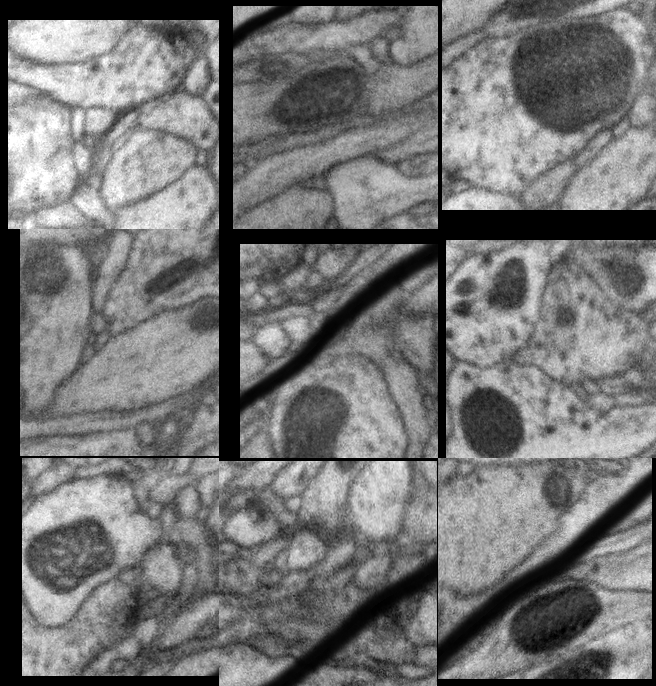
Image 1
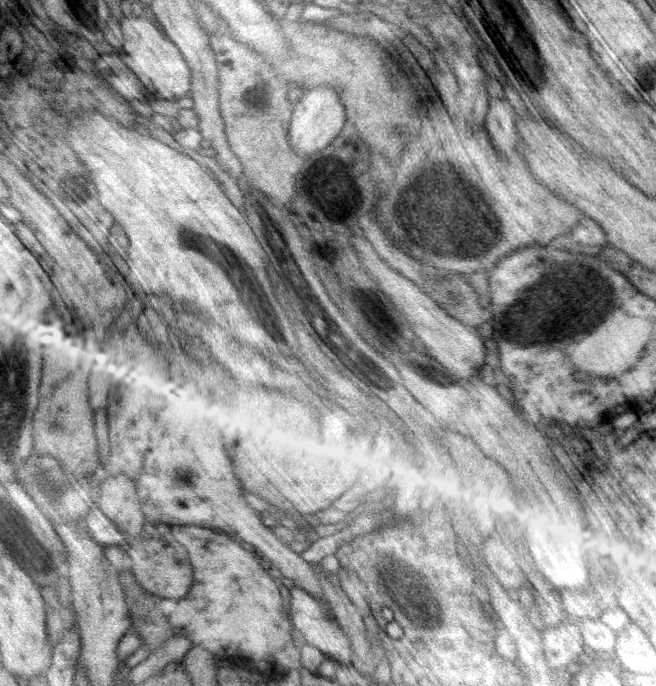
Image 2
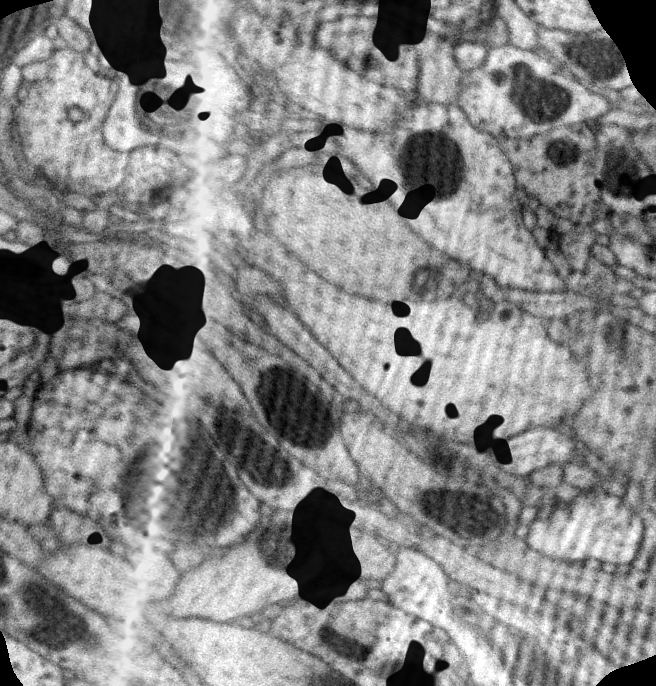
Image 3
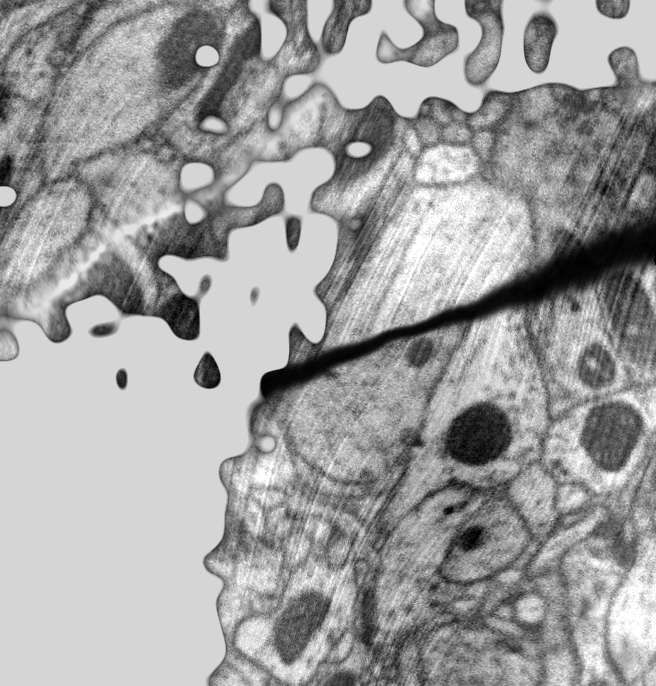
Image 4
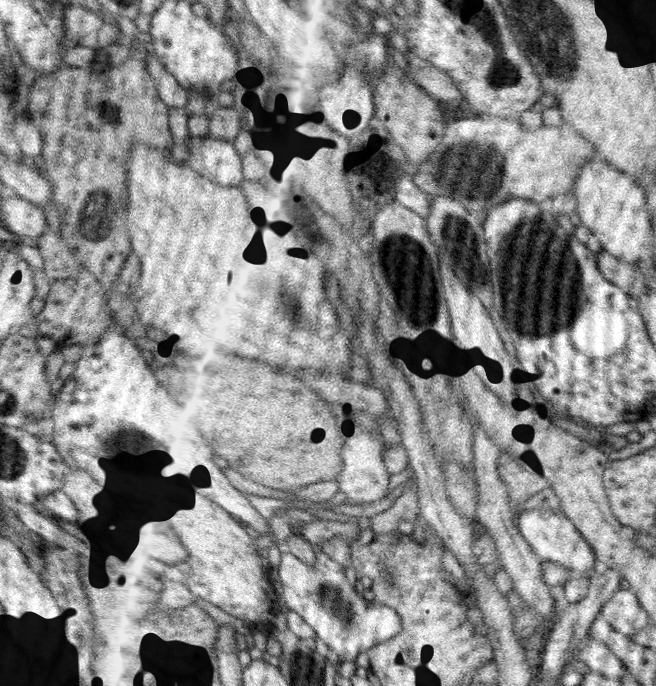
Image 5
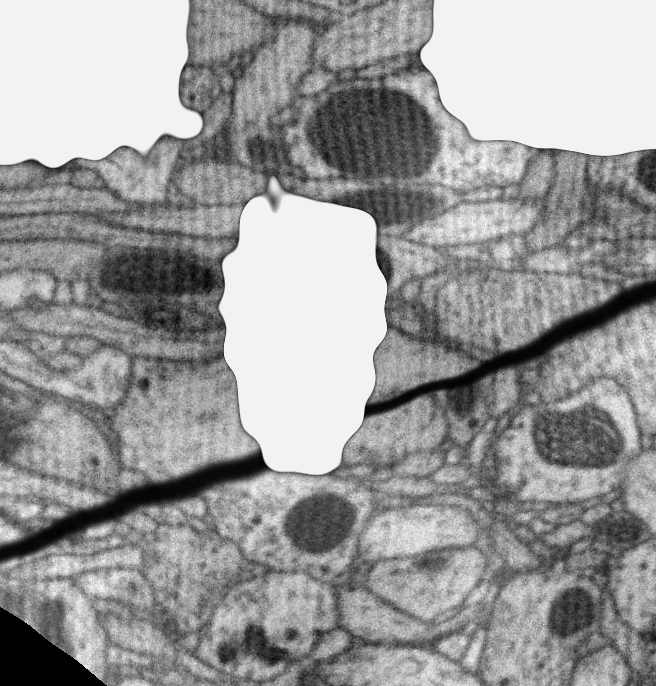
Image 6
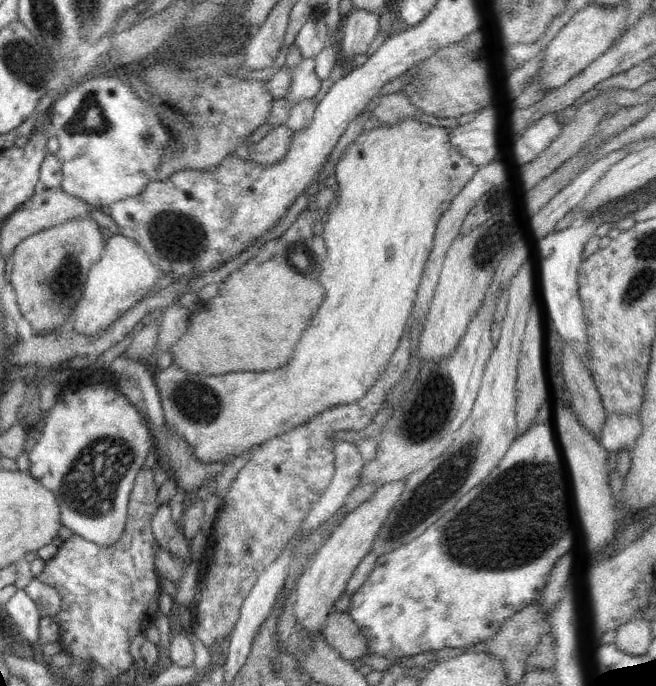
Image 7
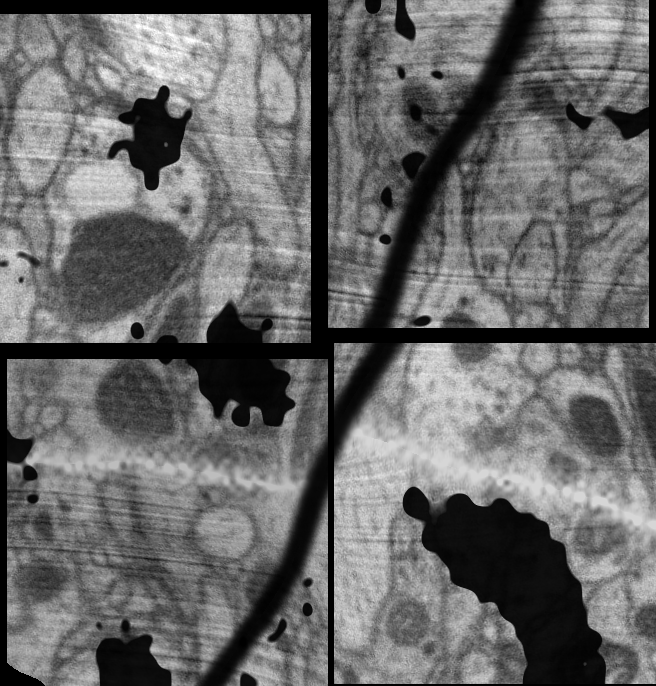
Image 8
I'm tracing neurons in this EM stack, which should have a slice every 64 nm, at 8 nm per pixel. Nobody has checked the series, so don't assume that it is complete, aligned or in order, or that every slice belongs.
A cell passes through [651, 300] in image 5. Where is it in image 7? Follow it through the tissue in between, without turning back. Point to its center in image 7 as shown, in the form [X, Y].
[460, 685]

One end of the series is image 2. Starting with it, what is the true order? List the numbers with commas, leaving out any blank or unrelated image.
2, 8, 5, 4, 3, 1, 6, 7

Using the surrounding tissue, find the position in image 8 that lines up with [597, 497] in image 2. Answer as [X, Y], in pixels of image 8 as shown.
[199, 79]

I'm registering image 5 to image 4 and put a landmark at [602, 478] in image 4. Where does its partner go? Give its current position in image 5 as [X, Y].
[18, 490]

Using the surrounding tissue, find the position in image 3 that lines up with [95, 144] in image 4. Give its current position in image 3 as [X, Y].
[208, 625]

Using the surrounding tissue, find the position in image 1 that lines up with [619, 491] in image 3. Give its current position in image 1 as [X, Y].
[397, 670]

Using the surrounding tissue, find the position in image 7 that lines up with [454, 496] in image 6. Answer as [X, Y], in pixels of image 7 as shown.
[115, 339]

